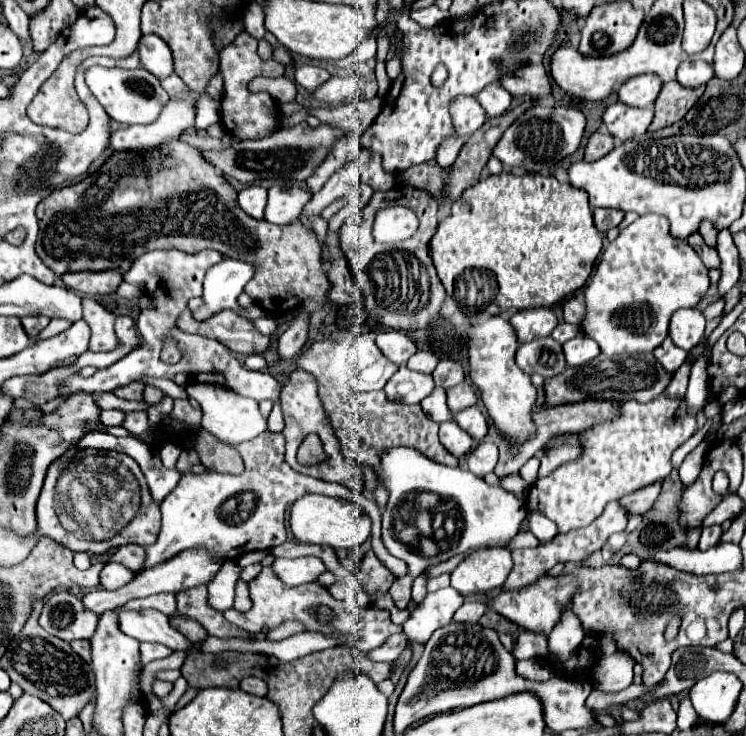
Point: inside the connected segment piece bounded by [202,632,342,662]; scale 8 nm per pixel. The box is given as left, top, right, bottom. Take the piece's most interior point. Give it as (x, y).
(300, 645)

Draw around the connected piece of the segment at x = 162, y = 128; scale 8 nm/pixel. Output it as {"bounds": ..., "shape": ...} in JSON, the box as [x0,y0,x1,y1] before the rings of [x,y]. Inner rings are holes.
{"bounds":[110,96,198,150],"shape":[[[184,96],[170,100],[152,124],[112,130],[110,146],[114,150],[148,150],[166,144],[170,138],[176,138],[180,132],[194,126],[196,98],[198,96]]]}

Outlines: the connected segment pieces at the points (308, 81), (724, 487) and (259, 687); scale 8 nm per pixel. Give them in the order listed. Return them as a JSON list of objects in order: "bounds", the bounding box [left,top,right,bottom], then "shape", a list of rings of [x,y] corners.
[{"bounds":[296,64,330,90],"shape":[[[304,64],[300,68],[296,68],[296,82],[306,88],[306,90],[314,90],[320,84],[324,84],[330,78],[326,68],[320,66],[312,66],[312,64]]]},{"bounds":[712,470,730,498],"shape":[[[719,470],[716,472],[716,476],[714,476],[712,481],[712,486],[714,492],[716,492],[718,496],[722,496],[722,498],[730,496],[730,480],[725,471]]]},{"bounds":[240,676,268,696],"shape":[[[246,676],[246,678],[242,678],[240,688],[242,688],[244,692],[254,694],[254,696],[266,696],[266,692],[268,692],[266,682],[264,682],[262,678],[256,678],[256,676]]]}]

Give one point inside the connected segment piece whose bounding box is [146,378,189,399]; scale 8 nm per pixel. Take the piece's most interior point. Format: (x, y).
(170, 388)

